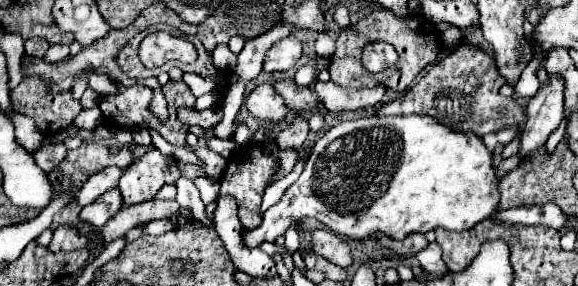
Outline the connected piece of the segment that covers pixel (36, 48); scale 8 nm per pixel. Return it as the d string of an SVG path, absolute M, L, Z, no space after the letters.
M32 38L32 40L26 40L24 42L24 50L28 56L34 56L34 58L44 58L46 52L48 52L50 44L42 38Z

